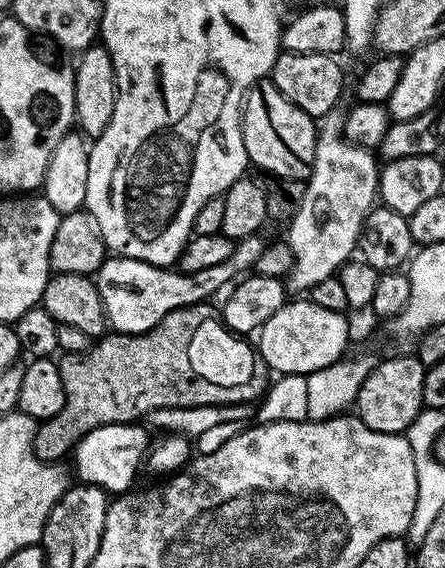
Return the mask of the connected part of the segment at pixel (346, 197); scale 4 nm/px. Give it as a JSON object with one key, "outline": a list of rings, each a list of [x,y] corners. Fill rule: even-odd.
{"outline":[[[341,106],[334,107],[328,114],[321,116],[317,129],[316,157],[310,178],[305,180],[304,201],[296,217],[288,224],[290,230],[288,245],[294,254],[294,264],[288,276],[288,287],[291,292],[298,291],[294,293],[309,292],[312,285],[320,285],[320,281],[335,278],[338,268],[355,254],[358,238],[362,235],[362,222],[366,220],[366,214],[371,211],[379,198],[379,160],[367,148],[357,147],[356,144],[346,140],[344,134],[346,111]]]}

